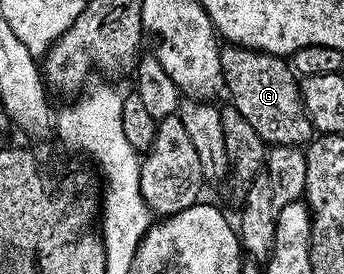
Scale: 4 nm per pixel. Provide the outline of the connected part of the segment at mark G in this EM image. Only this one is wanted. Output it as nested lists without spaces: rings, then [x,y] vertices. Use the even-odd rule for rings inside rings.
[[[225,46],[221,50],[221,73],[225,79],[224,91],[229,91],[233,99],[231,107],[255,126],[255,134],[259,134],[266,145],[305,146],[314,139],[315,129],[301,101],[298,77],[282,57],[255,52],[252,48]]]

